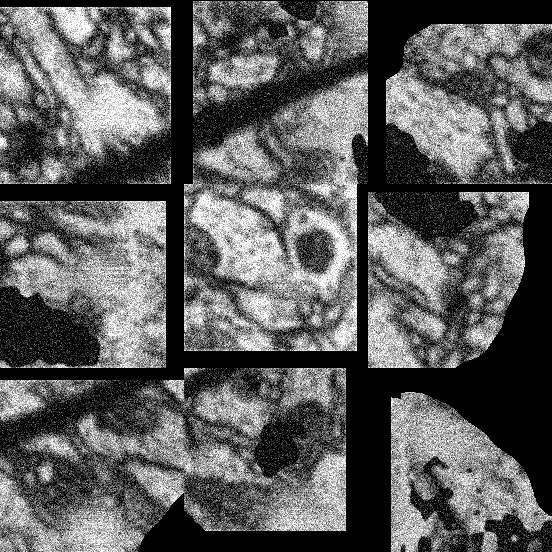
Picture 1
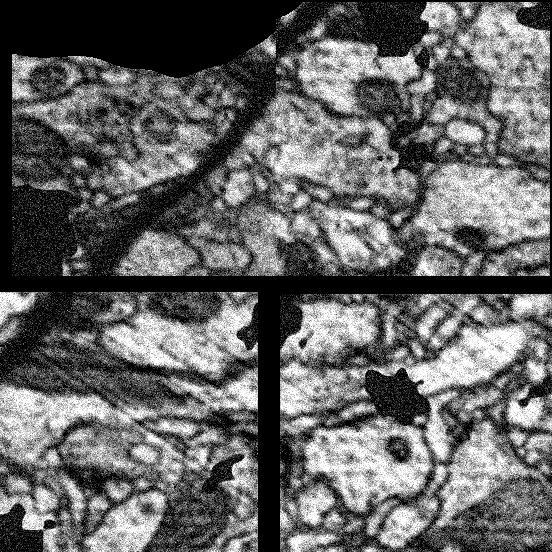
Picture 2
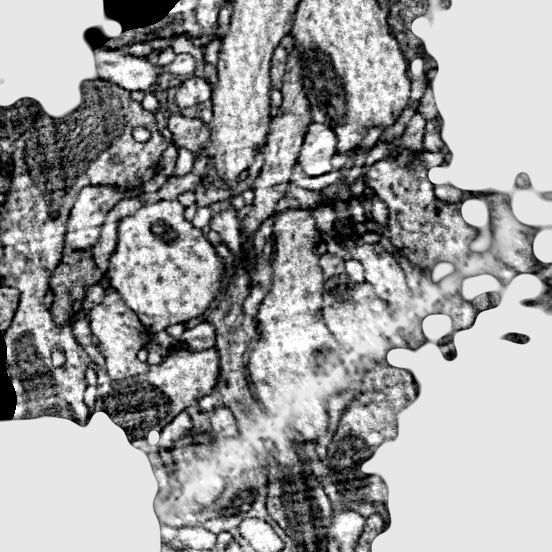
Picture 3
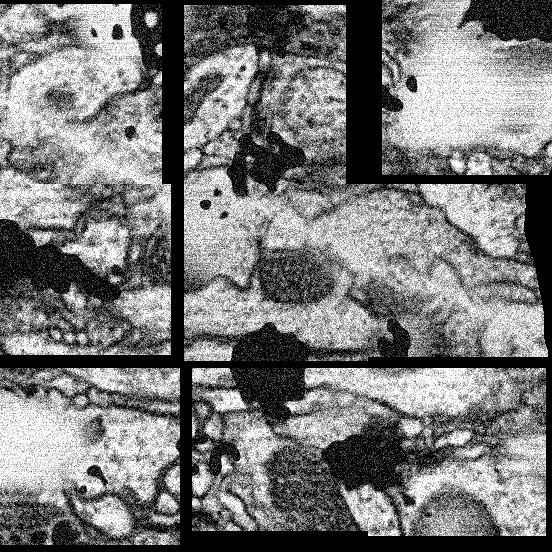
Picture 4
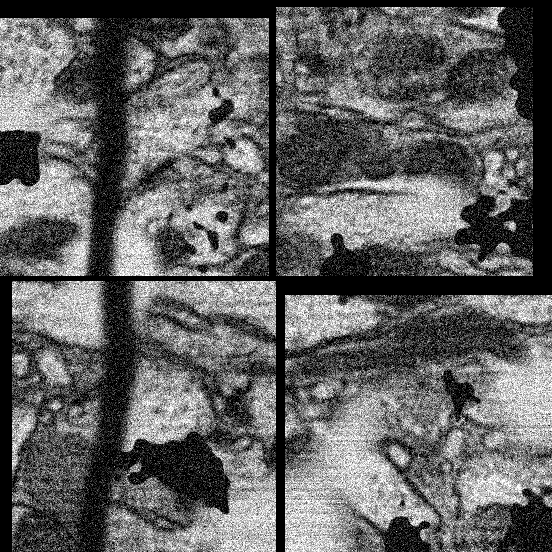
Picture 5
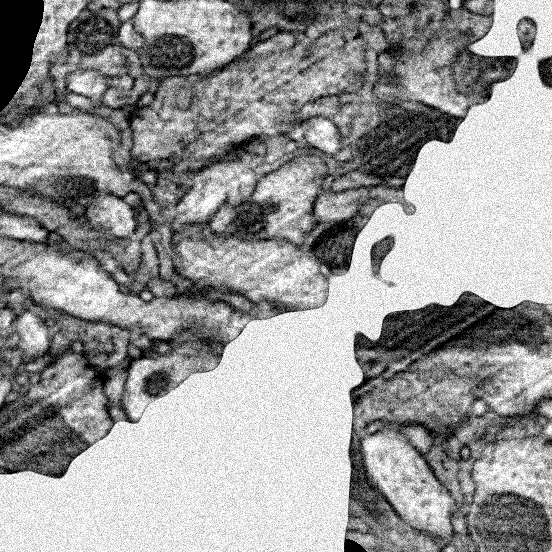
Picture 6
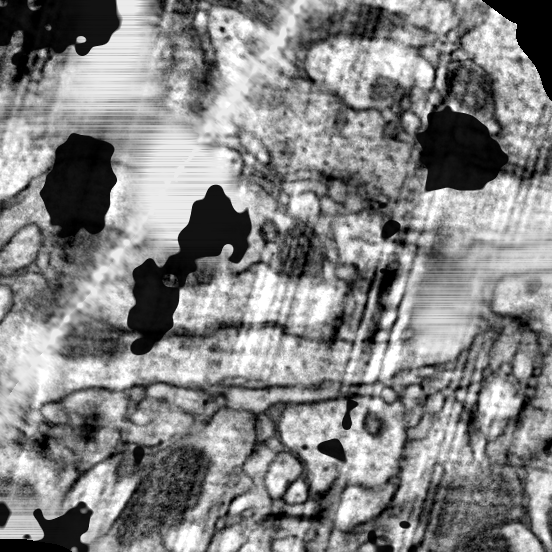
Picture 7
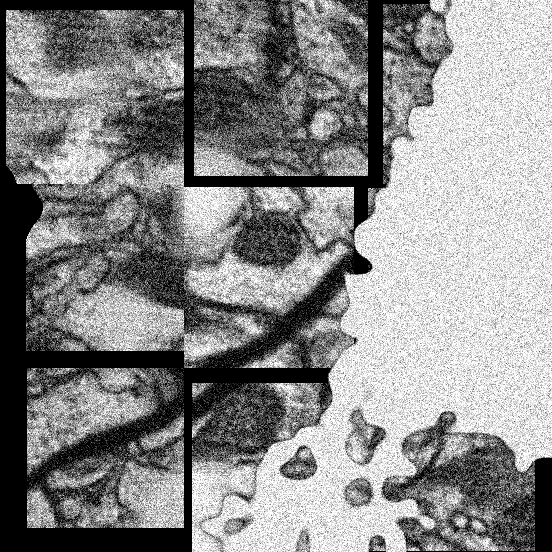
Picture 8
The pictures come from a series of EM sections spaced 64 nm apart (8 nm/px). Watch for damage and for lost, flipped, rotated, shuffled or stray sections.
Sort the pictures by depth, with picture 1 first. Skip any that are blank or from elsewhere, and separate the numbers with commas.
1, 3, 5, 6, 2, 8, 7, 4

